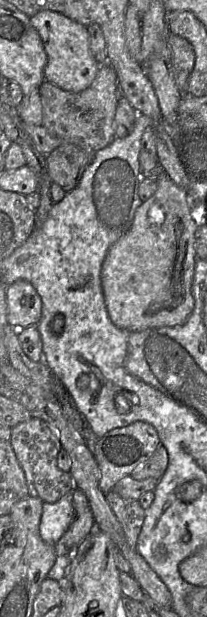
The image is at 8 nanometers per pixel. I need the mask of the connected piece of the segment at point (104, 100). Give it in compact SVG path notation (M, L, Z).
M108 63L100 65L91 85L78 93L69 92L44 81L39 87L42 104L42 125L62 143L81 147L90 157L108 146L115 138L114 117L119 99L117 75Z

